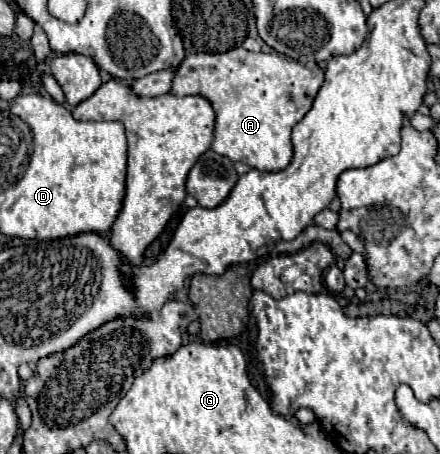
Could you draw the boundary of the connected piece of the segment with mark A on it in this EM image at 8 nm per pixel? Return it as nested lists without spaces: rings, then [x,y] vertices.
[[[235,47],[225,53],[197,53],[183,59],[171,93],[205,95],[217,113],[211,149],[231,161],[247,163],[259,171],[281,171],[293,159],[291,129],[311,109],[323,83],[321,67],[307,67],[275,51],[253,53]]]

